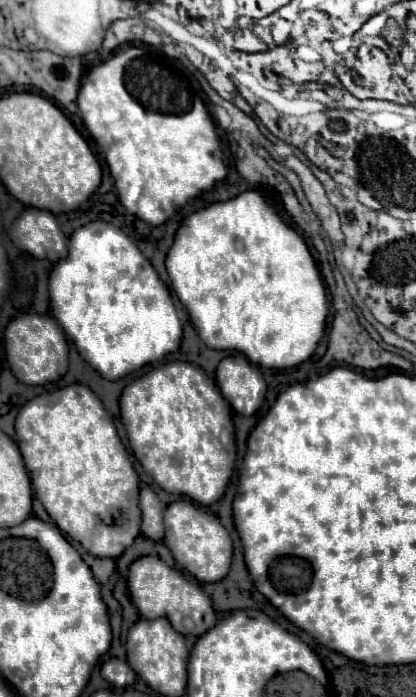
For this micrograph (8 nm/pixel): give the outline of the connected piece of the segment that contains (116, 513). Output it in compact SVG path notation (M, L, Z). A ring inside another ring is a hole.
M81 383L37 395L21 407L15 431L33 491L49 517L91 555L117 559L139 535L139 479L97 395Z

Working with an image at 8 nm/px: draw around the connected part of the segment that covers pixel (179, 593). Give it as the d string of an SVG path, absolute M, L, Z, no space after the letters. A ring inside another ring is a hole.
M157 555L139 557L129 565L127 587L133 599L133 605L139 609L141 617L145 619L165 617L171 621L173 629L179 631L181 635L197 637L215 625L215 611L213 611L211 599L203 593L203 589L187 581L179 571L169 567Z

